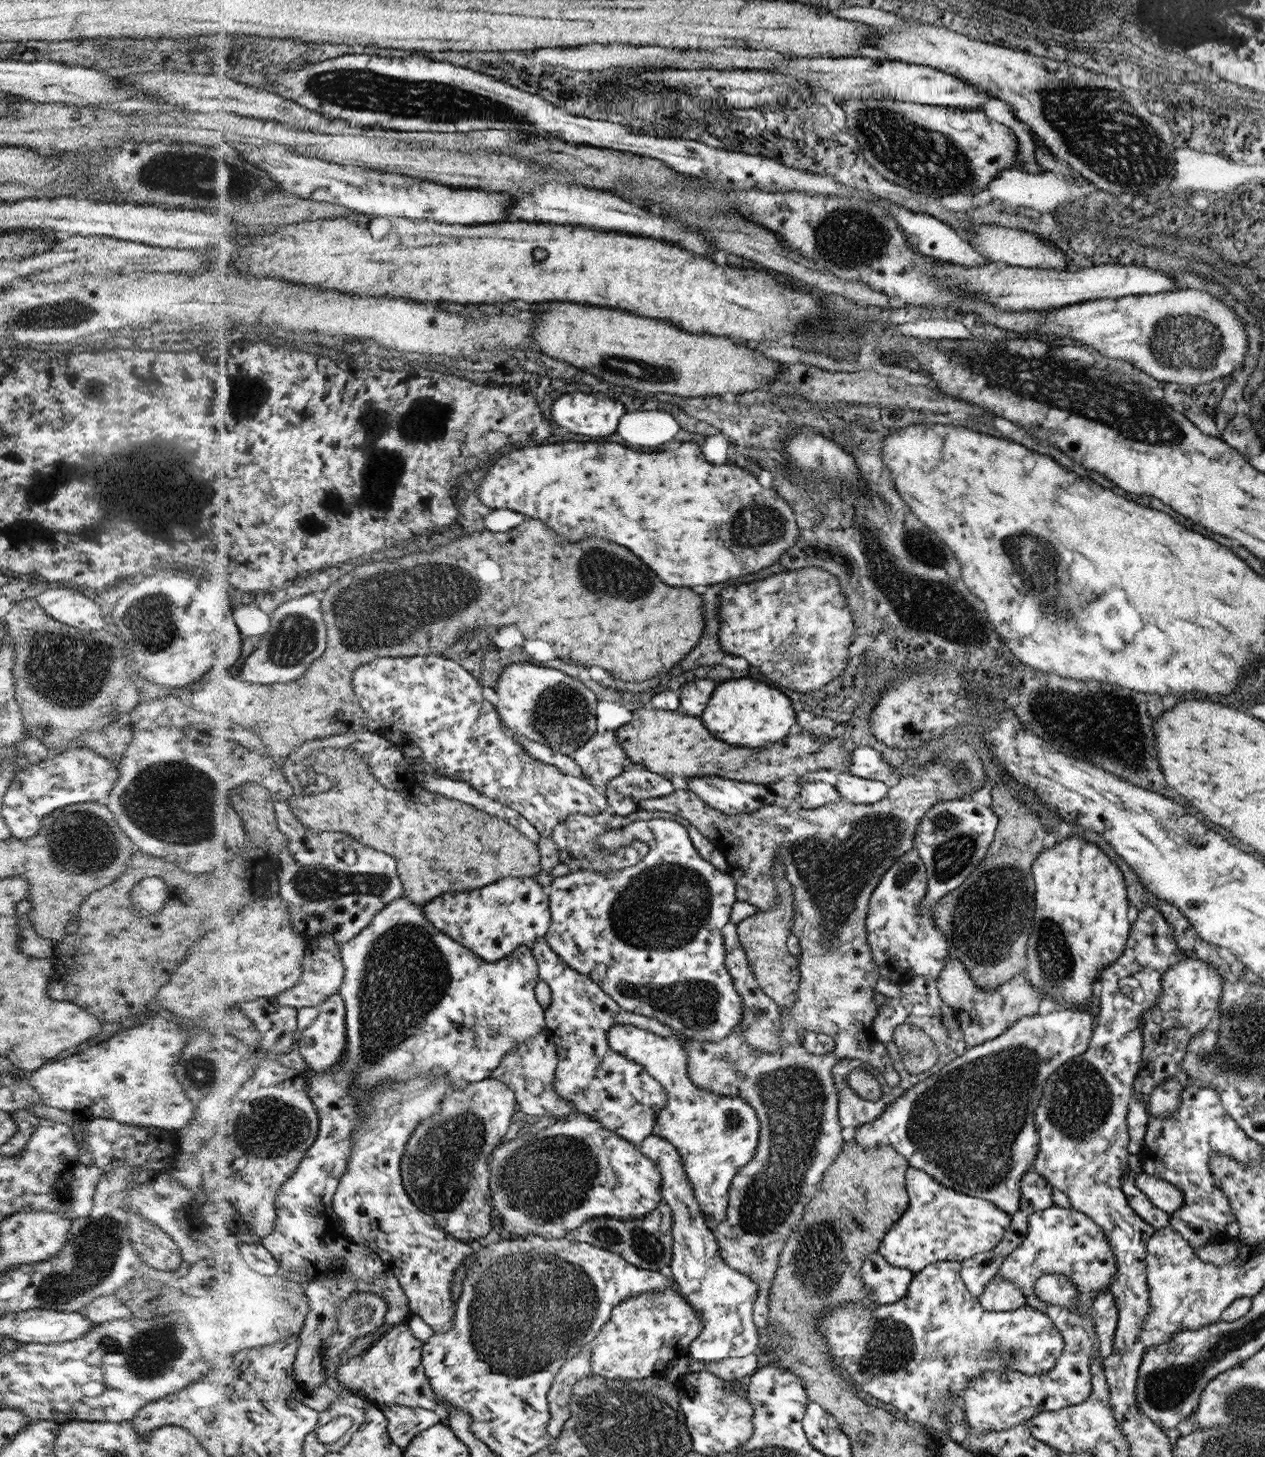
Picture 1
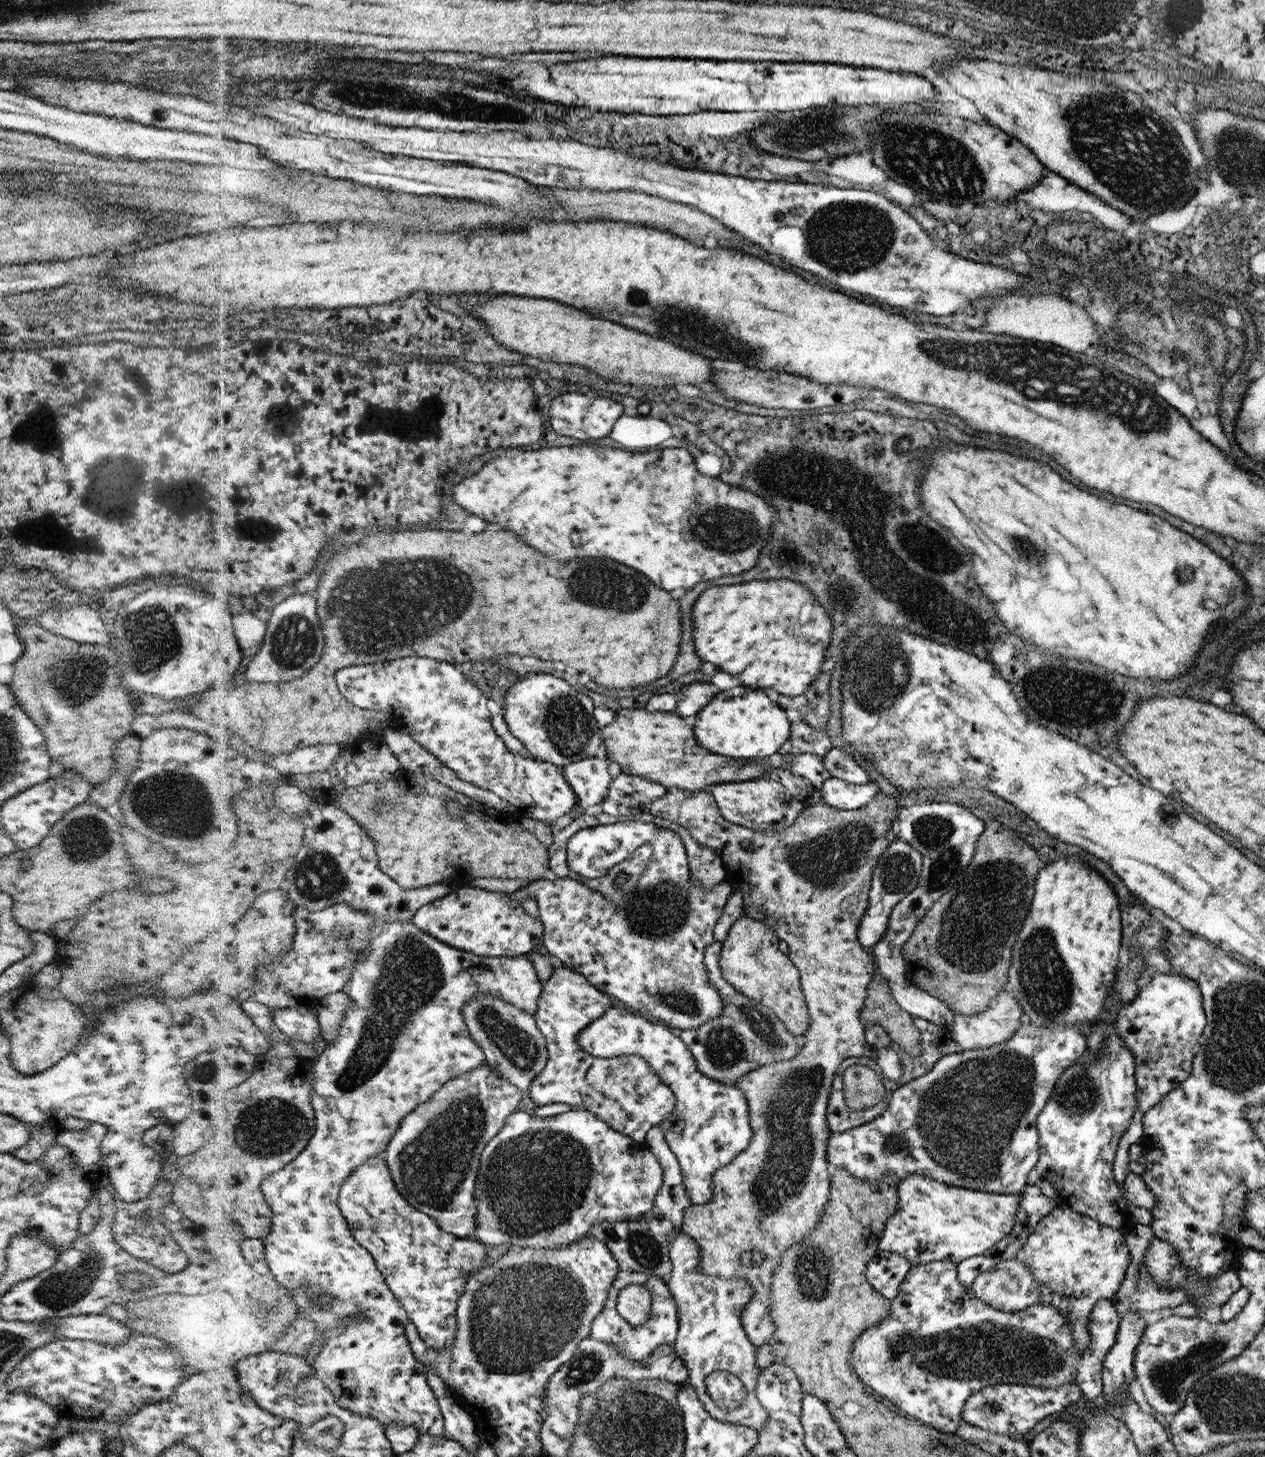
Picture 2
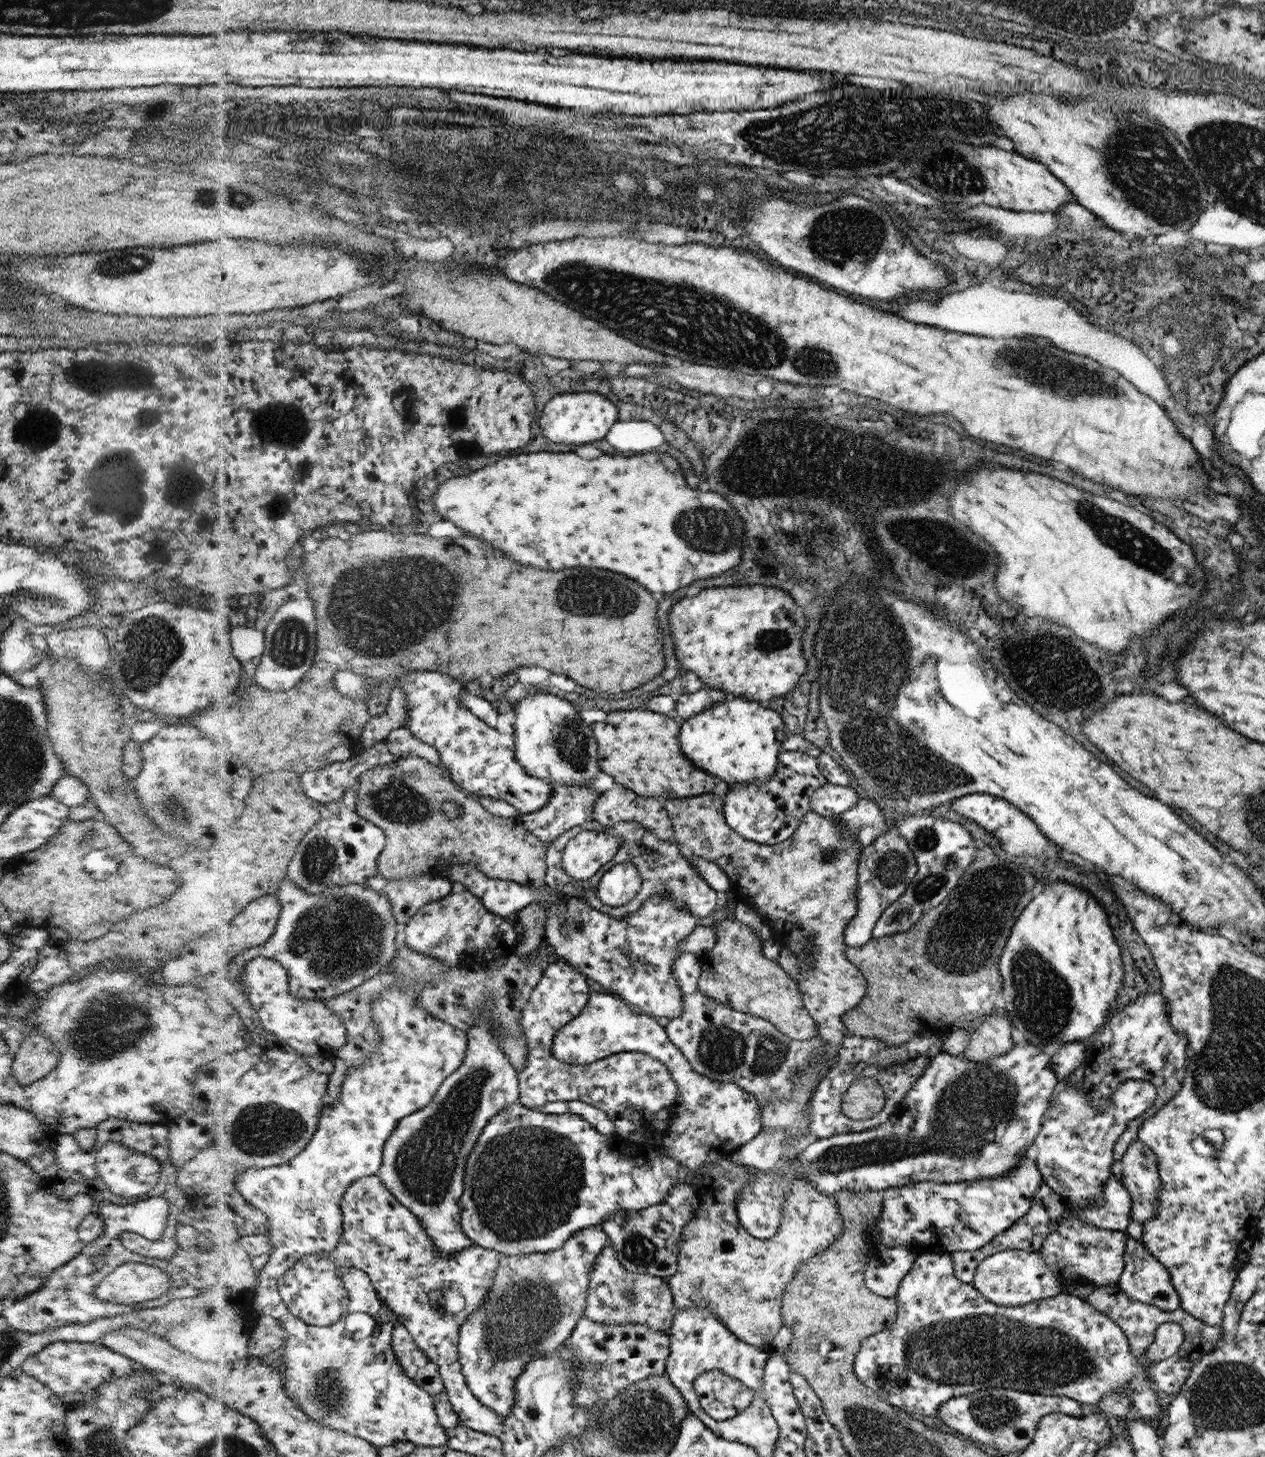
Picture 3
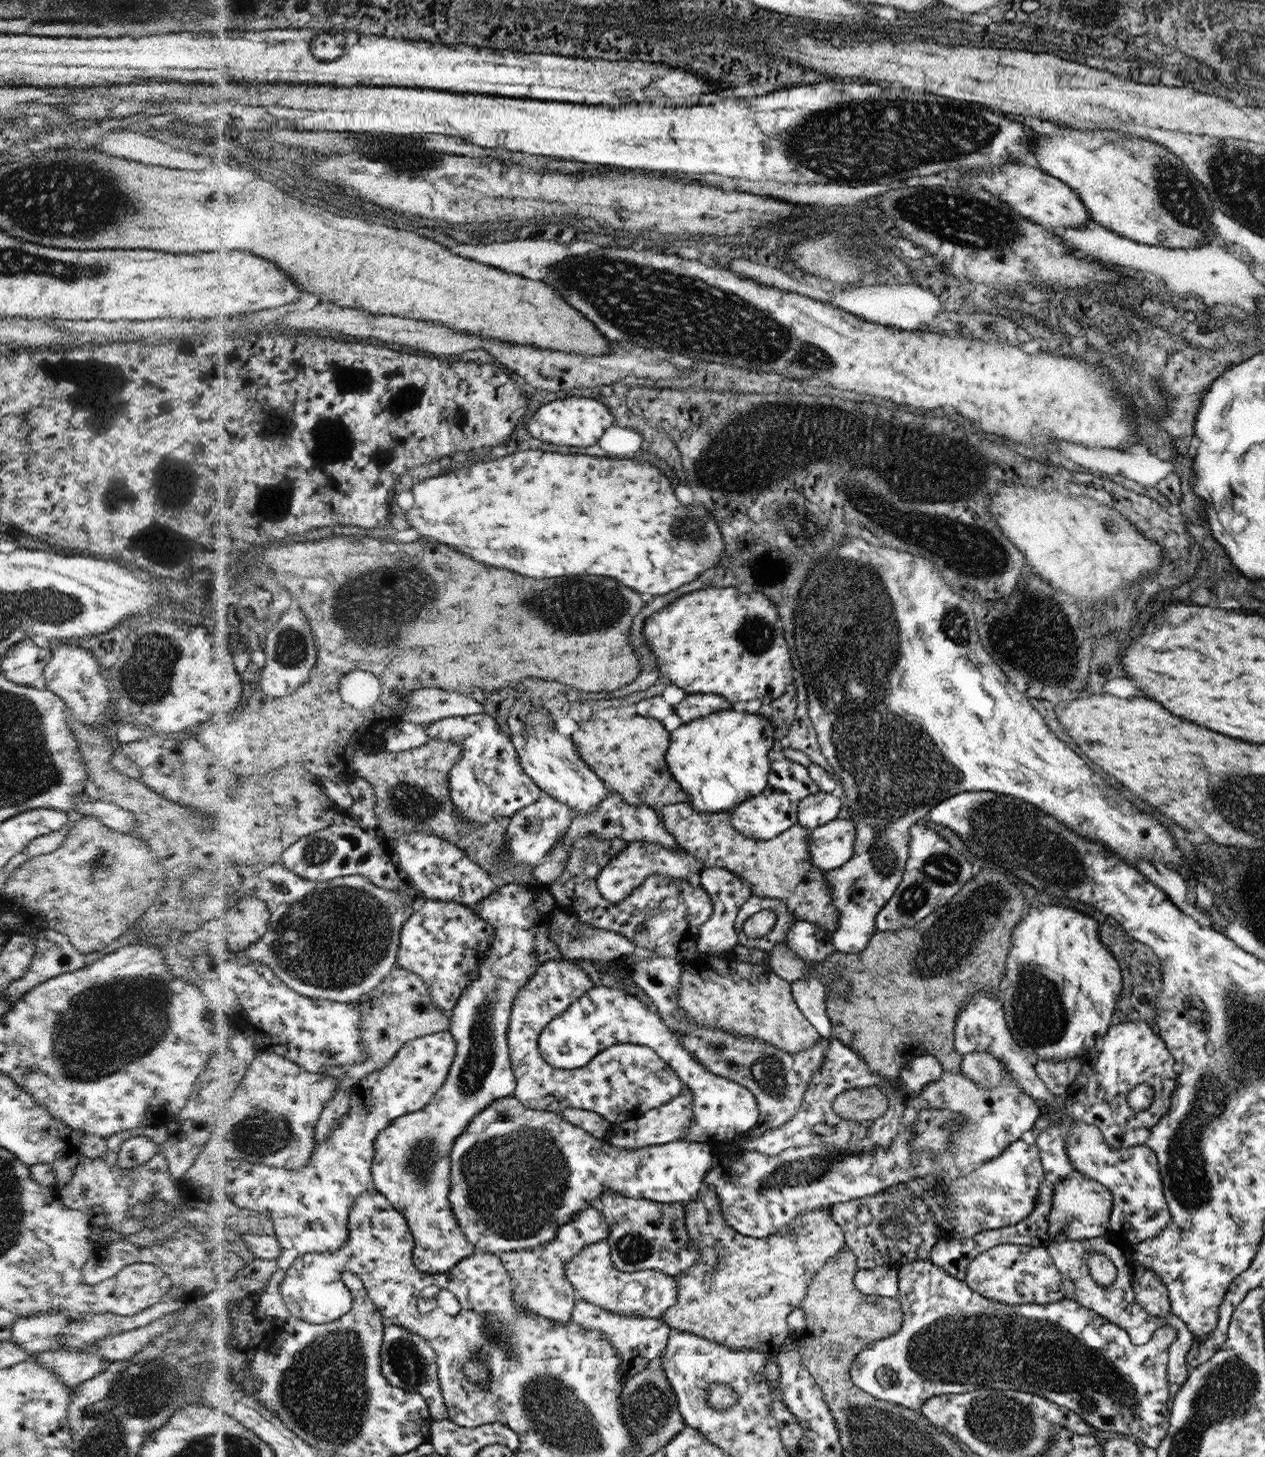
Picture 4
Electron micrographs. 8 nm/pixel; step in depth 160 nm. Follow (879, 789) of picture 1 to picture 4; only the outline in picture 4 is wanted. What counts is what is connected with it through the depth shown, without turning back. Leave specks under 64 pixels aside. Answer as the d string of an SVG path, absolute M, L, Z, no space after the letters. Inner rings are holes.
M818 791L802 798L796 806L796 824L811 831L835 819L841 808L841 801L829 792Z

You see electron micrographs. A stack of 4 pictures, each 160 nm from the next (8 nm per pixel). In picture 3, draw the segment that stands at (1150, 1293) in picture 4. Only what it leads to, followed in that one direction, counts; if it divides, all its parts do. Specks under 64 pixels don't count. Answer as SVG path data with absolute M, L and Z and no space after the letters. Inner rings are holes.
M1129 1235L1125 1236L1125 1248L1123 1249L1123 1268L1117 1283L1120 1289L1127 1294L1127 1299L1142 1304L1154 1305L1155 1308L1170 1312L1179 1309L1179 1297L1170 1283L1170 1276L1163 1265L1153 1258L1141 1243Z

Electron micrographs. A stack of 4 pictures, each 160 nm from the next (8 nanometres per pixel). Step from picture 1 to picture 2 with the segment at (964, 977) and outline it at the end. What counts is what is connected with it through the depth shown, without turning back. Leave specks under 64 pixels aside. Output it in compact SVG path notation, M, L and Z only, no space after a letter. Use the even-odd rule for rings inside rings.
M1005 990L994 996L988 1003L986 1010L971 1016L957 1014L956 1012L952 1012L952 1014L953 1022L949 1030L950 1038L960 1048L960 1051L989 1048L1006 1042L1014 1035L1022 1022L1022 1009L1015 1002L1014 996L1011 997Z

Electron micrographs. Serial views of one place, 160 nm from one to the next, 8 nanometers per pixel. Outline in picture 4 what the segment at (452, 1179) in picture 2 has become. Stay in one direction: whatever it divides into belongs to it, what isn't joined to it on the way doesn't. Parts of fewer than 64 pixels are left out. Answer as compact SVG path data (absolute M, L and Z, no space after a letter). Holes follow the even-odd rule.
M511 883L497 887L490 895L477 902L474 913L494 928L494 937L489 950L477 960L477 980L466 983L457 1006L451 1012L448 1031L457 1041L457 1050L446 1083L423 1110L395 1119L391 1126L380 1132L376 1140L373 1184L395 1209L406 1216L407 1224L415 1237L414 1263L423 1272L447 1272L476 1251L475 1246L466 1240L449 1201L453 1172L450 1154L456 1138L463 1134L467 1124L478 1112L497 1099L513 1096L517 1078L510 1065L509 1045L506 1043L510 1008L518 992L539 967L538 964L562 958L556 942L550 939L549 916L553 909L539 914L534 903L535 894L536 888L527 884Z

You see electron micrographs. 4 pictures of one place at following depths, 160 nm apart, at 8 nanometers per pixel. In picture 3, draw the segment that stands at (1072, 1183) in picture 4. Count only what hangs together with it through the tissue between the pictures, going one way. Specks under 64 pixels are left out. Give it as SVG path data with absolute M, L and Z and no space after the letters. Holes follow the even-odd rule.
M1115 1177L1103 1184L1101 1202L1089 1208L1075 1209L1066 1206L1070 1214L1077 1216L1085 1224L1091 1224L1097 1229L1125 1231L1128 1224L1128 1212L1131 1208L1131 1197Z

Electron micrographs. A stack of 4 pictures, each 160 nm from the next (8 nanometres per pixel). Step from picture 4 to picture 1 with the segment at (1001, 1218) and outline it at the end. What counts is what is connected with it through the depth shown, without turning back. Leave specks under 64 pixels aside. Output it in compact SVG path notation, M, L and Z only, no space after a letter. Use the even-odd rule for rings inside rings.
M908 1167L904 1176L909 1206L891 1225L877 1250L891 1266L916 1273L938 1261L960 1263L991 1250L1002 1240L1010 1216L991 1202L946 1188L919 1169Z

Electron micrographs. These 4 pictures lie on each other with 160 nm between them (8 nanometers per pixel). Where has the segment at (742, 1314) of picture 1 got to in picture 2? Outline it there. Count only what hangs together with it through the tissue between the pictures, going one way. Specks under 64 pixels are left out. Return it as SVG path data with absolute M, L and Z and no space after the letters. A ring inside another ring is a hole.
M683 1232L670 1244L669 1257L673 1267L666 1284L670 1287L674 1304L678 1308L677 1338L672 1342L674 1352L686 1370L685 1381L694 1388L703 1410L711 1418L748 1426L757 1432L766 1422L768 1414L754 1395L754 1388L760 1378L760 1369L755 1366L756 1346L746 1336L741 1321L743 1308L753 1298L752 1288L741 1278L719 1278L701 1274L698 1272L698 1256L698 1245ZM713 1371L729 1372L743 1383L748 1394L742 1406L727 1410L710 1399L709 1392L706 1392L705 1378Z

